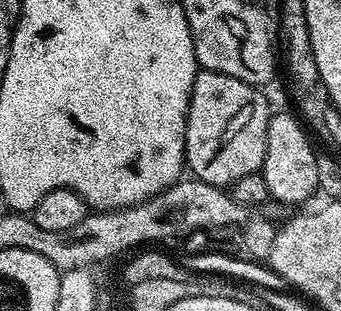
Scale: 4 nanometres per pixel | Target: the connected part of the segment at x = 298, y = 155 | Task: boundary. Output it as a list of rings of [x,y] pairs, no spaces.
[[[275,111],[271,115],[266,135],[266,153],[260,169],[266,188],[270,191],[270,200],[285,206],[302,204],[313,192],[319,191],[316,149],[306,137],[307,129],[303,121],[293,111],[290,112]]]

